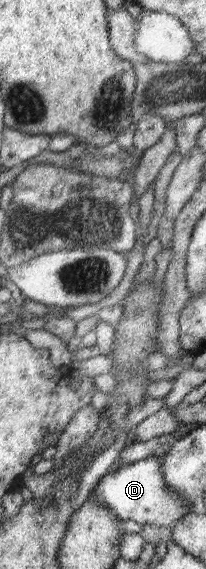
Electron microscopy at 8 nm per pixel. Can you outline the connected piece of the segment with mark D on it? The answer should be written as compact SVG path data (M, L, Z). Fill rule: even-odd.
M148 456L130 464L123 464L117 471L109 471L91 491L97 503L109 508L120 520L131 519L143 525L173 527L190 511L187 499L179 497L174 489L164 480L162 465L164 456Z

